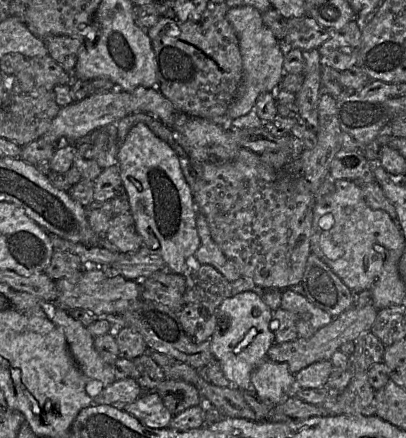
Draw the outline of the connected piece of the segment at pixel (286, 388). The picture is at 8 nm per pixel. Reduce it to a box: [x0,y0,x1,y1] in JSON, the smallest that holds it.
[251,359,295,406]

